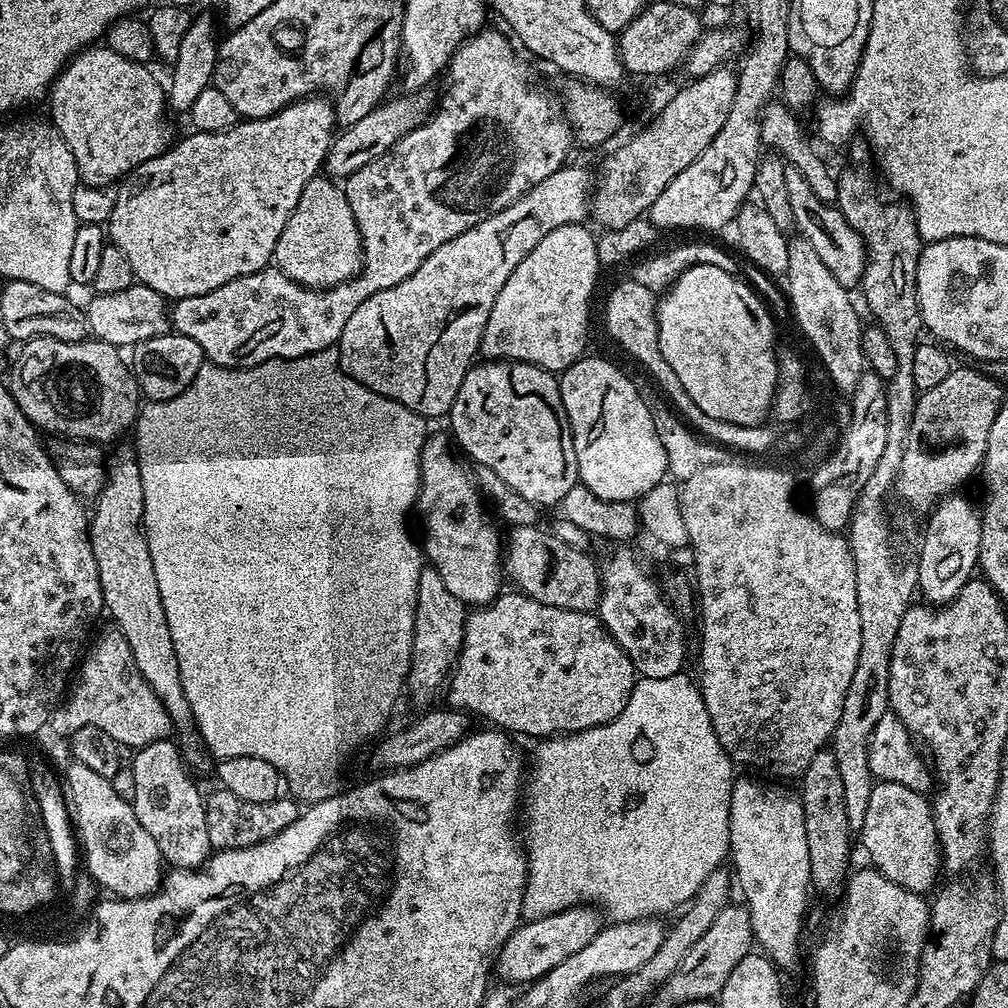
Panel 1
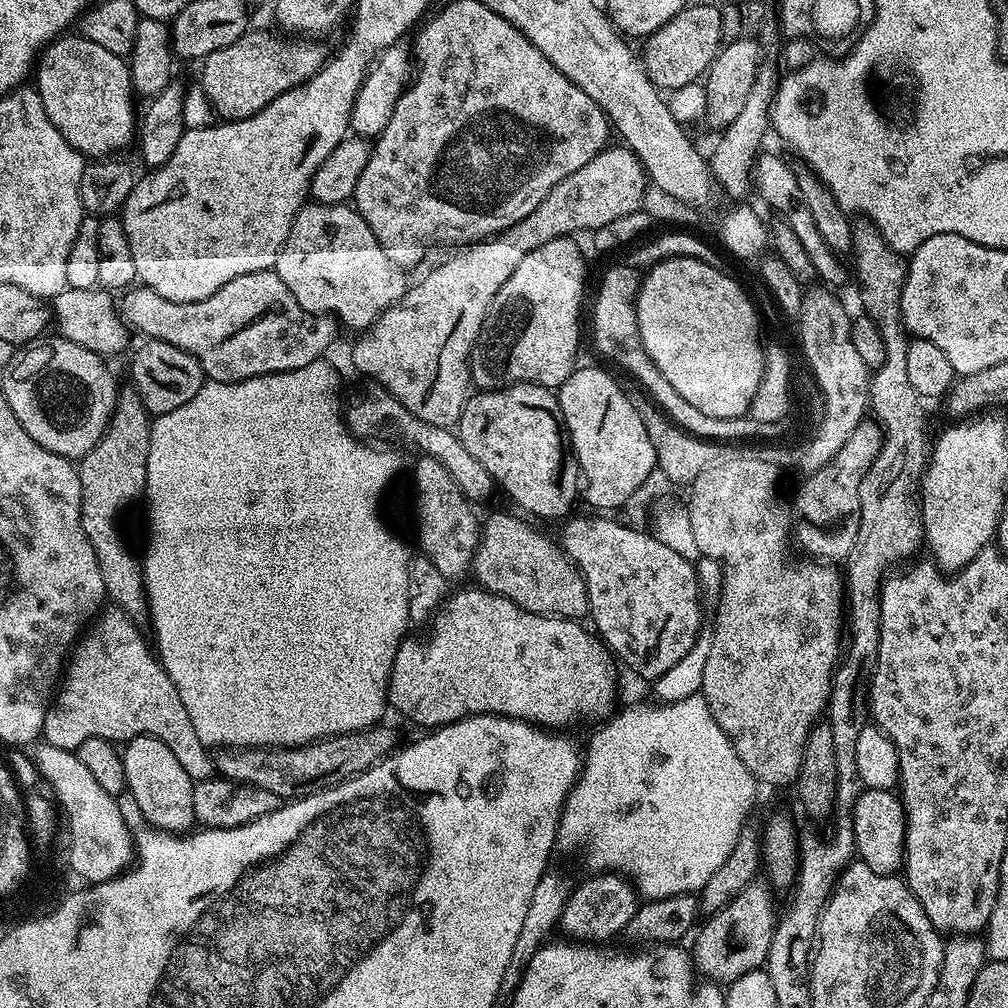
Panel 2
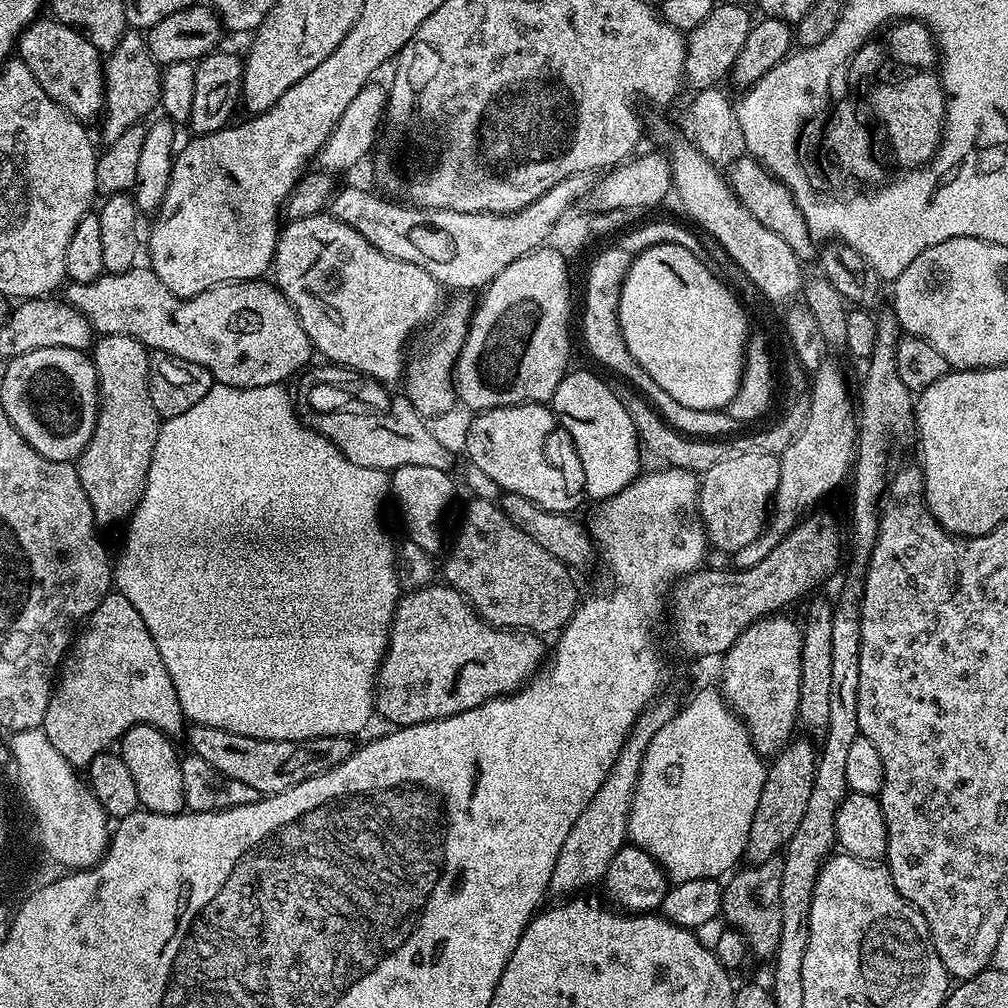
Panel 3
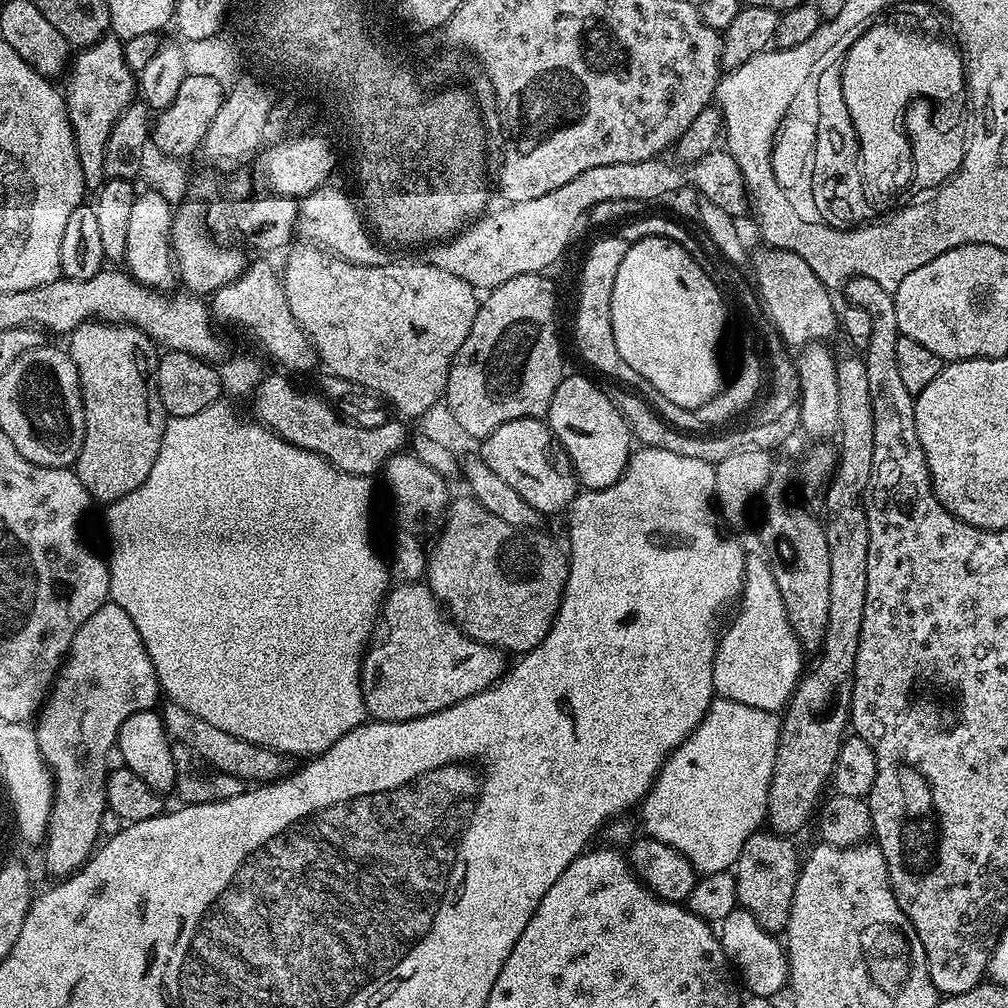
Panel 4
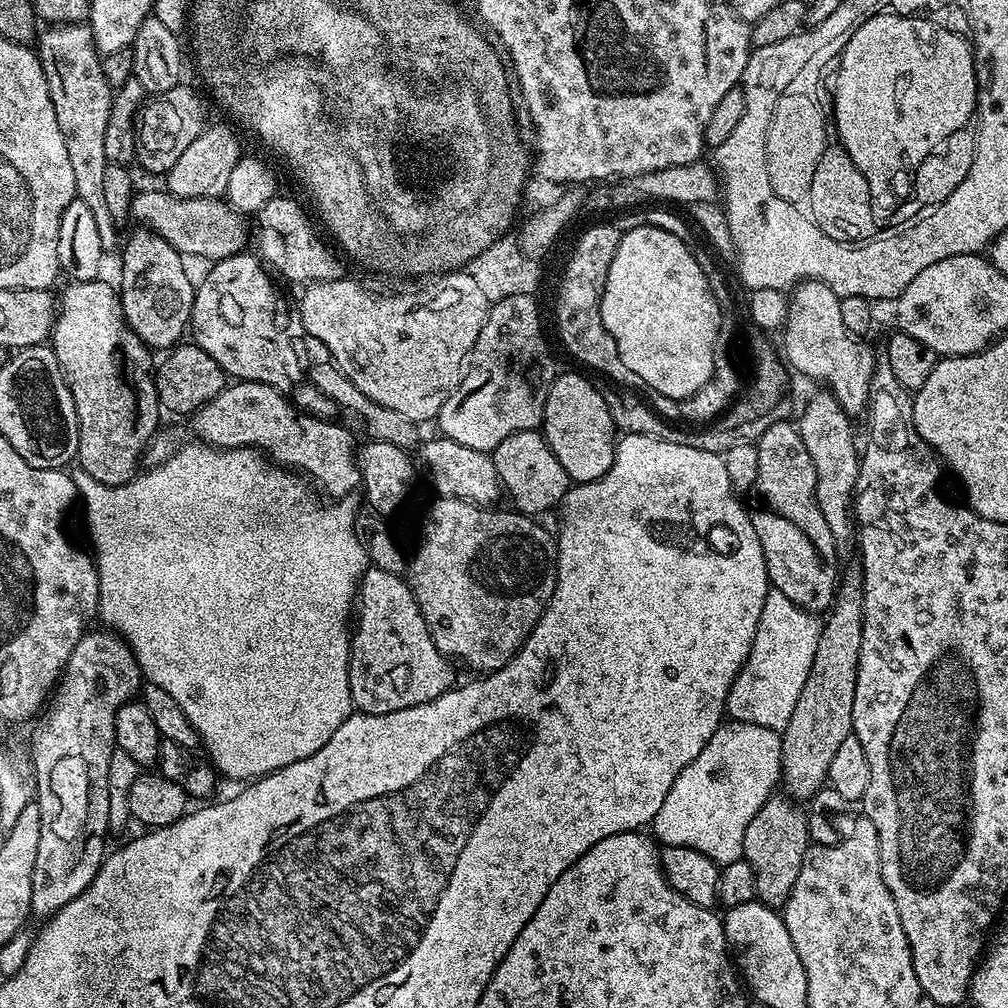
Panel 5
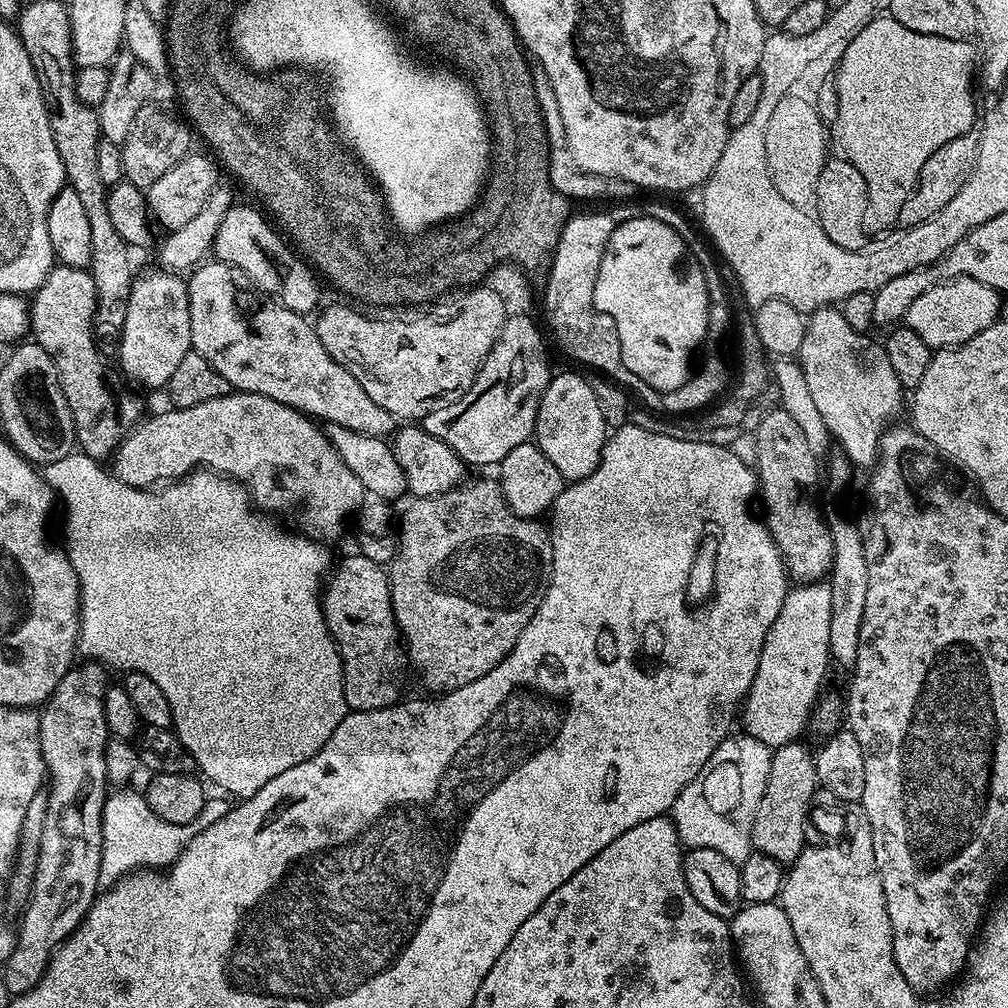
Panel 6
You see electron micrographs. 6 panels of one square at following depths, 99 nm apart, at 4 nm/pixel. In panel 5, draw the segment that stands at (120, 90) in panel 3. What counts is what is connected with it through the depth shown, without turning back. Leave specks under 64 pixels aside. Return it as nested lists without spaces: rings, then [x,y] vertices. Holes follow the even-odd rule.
[[[87,23],[53,24],[45,29],[38,36],[38,55],[46,74],[50,102],[54,102],[54,118],[58,118],[58,130],[62,130],[62,142],[66,142],[66,154],[70,157],[76,199],[86,202],[87,208],[94,213],[102,246],[105,250],[112,250],[116,244],[118,221],[110,218],[107,210],[103,178],[109,166],[106,158],[106,122],[110,122],[114,89],[106,82],[102,56],[96,51],[92,30]]]

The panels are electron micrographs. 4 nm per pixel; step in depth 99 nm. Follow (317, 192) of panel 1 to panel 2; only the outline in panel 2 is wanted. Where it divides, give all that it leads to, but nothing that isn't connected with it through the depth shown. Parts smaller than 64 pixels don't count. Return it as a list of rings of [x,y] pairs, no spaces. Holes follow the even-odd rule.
[[[305,203],[290,226],[290,234],[278,254],[274,271],[278,278],[282,278],[282,282],[286,282],[286,290],[294,294],[298,306],[305,314],[327,314],[343,327],[345,324],[355,330],[367,330],[387,308],[397,304],[410,287],[410,280],[404,277],[407,276],[405,269],[386,258],[370,226],[366,226],[355,207],[347,203]]]

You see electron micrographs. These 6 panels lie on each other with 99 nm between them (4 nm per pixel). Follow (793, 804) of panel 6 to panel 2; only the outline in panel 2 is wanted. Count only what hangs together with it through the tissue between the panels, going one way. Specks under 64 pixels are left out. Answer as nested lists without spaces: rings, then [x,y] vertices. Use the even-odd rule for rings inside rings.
[[[767,883],[748,884],[733,900],[726,902],[722,910],[711,913],[699,925],[695,933],[696,945],[690,948],[690,955],[701,977],[711,978],[717,984],[727,986],[742,978],[742,974],[755,972],[767,963],[778,919],[778,910],[774,908],[776,900],[772,895],[773,889]]]

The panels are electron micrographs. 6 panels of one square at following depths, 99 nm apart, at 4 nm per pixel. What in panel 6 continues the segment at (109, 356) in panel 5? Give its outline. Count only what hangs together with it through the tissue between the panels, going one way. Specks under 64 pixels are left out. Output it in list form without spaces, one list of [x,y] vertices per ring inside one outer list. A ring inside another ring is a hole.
[[[57,263],[30,300],[31,339],[54,362],[62,394],[72,411],[79,451],[98,462],[115,453],[124,437],[140,423],[140,400],[131,392],[125,377],[107,364],[105,353],[96,347],[92,319],[96,309],[94,278],[88,268]]]

